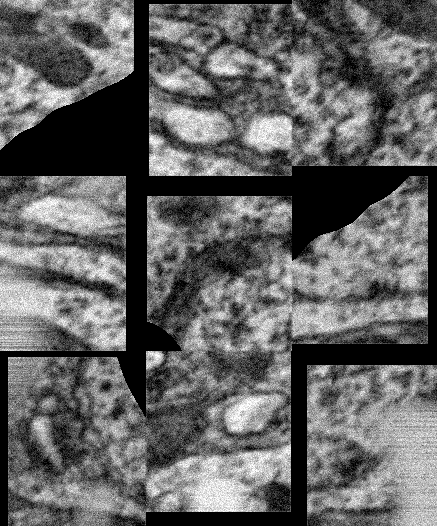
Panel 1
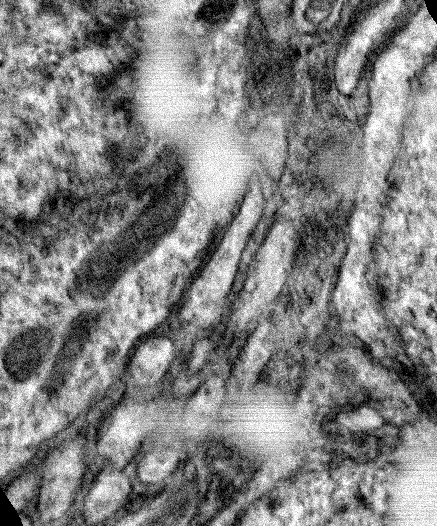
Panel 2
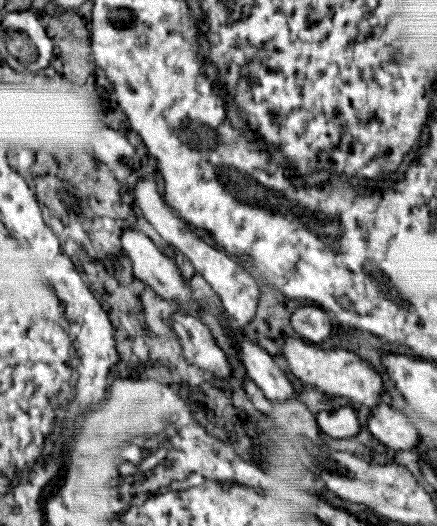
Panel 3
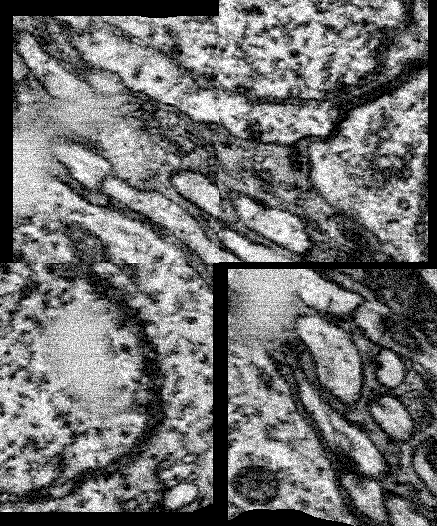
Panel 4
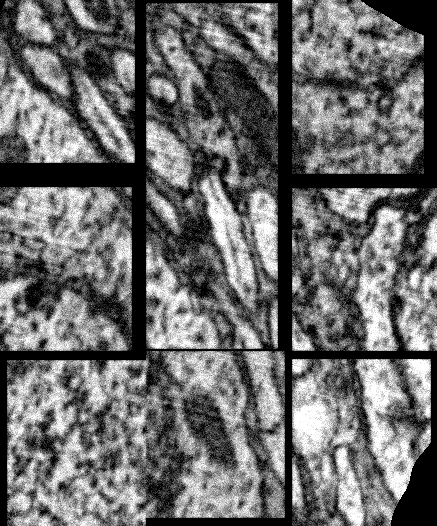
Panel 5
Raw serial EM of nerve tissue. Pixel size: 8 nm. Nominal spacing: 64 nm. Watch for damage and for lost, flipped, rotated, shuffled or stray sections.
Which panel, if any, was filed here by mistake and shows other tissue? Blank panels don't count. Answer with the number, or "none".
none

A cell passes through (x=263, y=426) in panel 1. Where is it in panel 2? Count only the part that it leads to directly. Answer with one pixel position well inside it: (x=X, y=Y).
(x=269, y=143)

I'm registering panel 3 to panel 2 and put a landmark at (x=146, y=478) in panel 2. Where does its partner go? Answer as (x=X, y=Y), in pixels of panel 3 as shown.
(x=362, y=438)

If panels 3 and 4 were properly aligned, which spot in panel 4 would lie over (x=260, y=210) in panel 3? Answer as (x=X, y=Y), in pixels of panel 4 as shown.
(x=163, y=295)

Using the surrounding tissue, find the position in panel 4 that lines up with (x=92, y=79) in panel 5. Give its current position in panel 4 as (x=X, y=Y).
(x=355, y=430)

